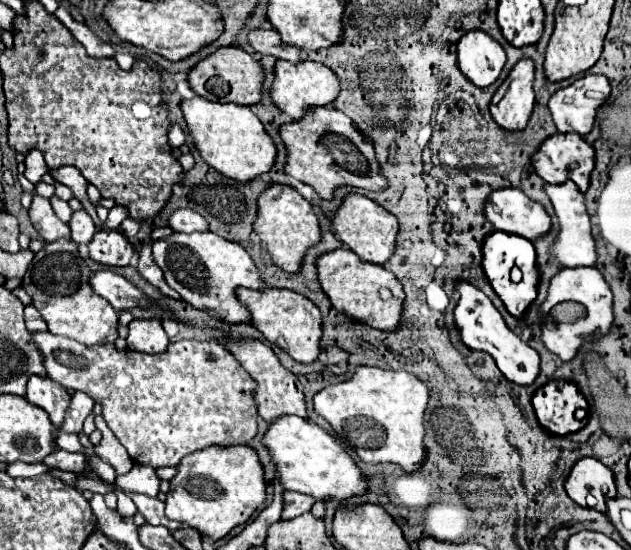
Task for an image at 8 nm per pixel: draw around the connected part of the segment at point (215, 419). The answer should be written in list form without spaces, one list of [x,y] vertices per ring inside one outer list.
[[[50,331],[34,333],[46,373],[52,381],[66,389],[84,391],[94,401],[102,403],[102,417],[106,419],[112,433],[126,447],[134,463],[148,467],[178,465],[178,461],[194,451],[202,451],[210,445],[246,445],[256,435],[256,403],[252,391],[254,379],[246,375],[240,363],[220,343],[210,341],[174,341],[162,355],[136,353],[130,349],[116,351],[114,345],[86,347],[66,337],[56,337]]]

